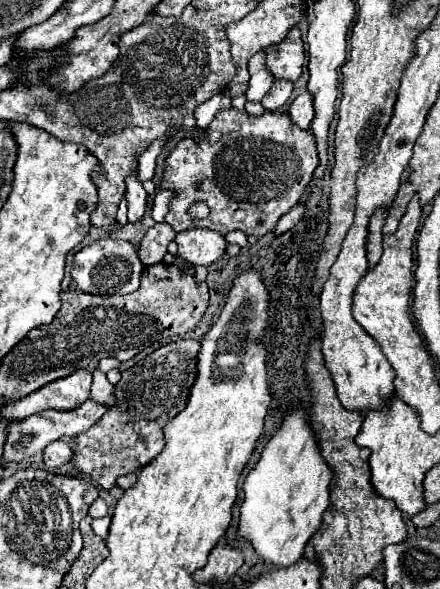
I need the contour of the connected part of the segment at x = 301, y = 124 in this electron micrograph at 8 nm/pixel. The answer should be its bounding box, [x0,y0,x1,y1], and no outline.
[288,92,312,130]

